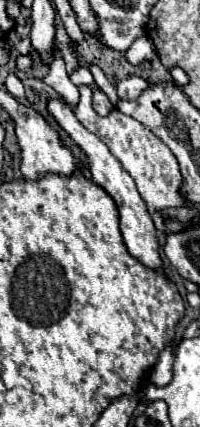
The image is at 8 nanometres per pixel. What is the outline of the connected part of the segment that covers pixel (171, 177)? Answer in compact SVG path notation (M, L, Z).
M80 85L80 103L74 109L76 117L80 119L80 123L94 135L98 135L110 149L110 153L122 163L122 167L130 173L130 177L134 179L140 197L144 199L146 207L150 213L156 213L160 209L166 207L182 207L184 199L180 199L180 169L178 169L178 161L172 155L172 151L148 129L144 127L140 121L120 113L118 109L114 109L108 117L100 117L96 115L96 111L92 109L92 91L88 85Z

